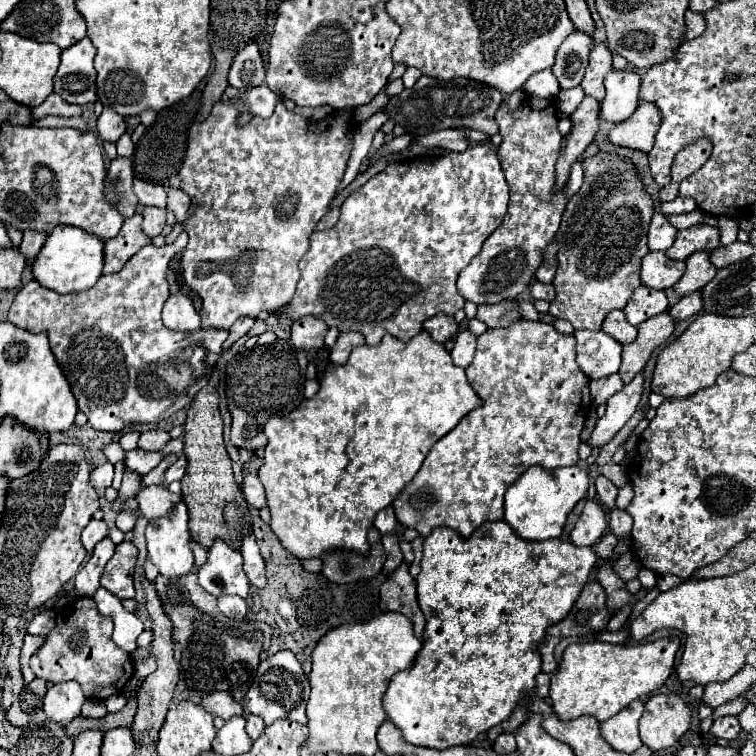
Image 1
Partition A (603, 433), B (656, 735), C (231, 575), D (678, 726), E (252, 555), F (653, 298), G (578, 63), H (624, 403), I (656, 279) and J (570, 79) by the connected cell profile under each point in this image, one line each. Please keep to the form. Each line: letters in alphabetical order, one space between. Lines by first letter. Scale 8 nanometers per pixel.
A H
B D
C
E
F
G J
I

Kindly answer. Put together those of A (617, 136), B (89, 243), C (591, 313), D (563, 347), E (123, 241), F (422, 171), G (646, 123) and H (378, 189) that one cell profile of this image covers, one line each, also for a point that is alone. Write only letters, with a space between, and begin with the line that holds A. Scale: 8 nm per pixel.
A G
B
C
D
E
F H

